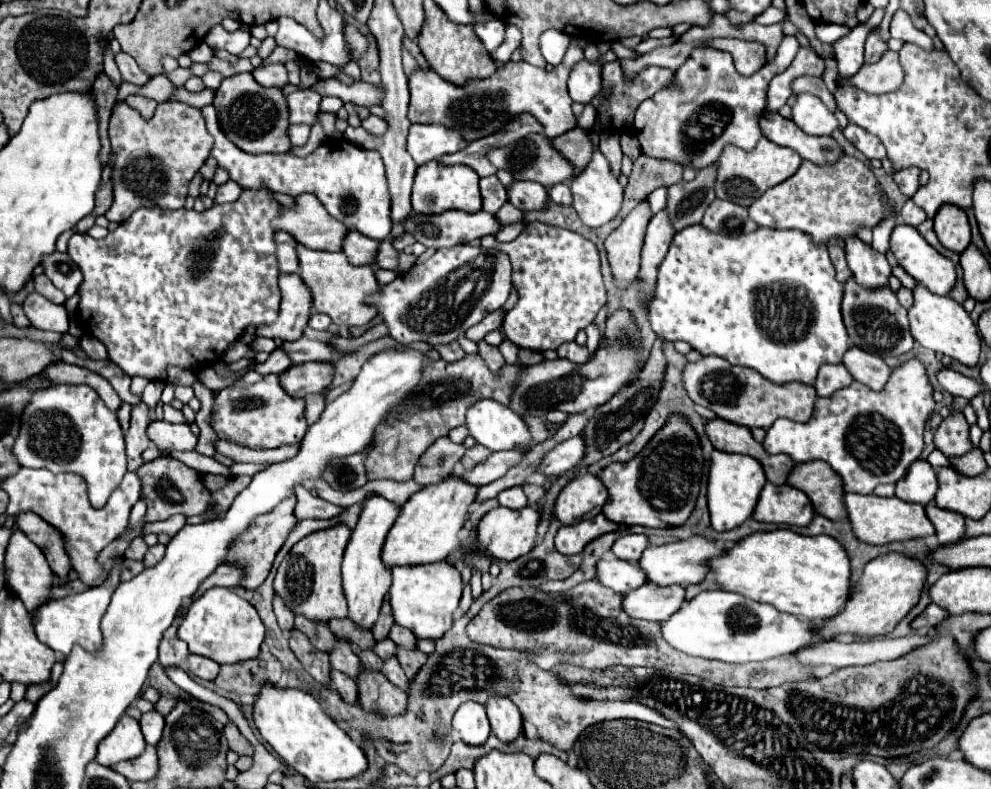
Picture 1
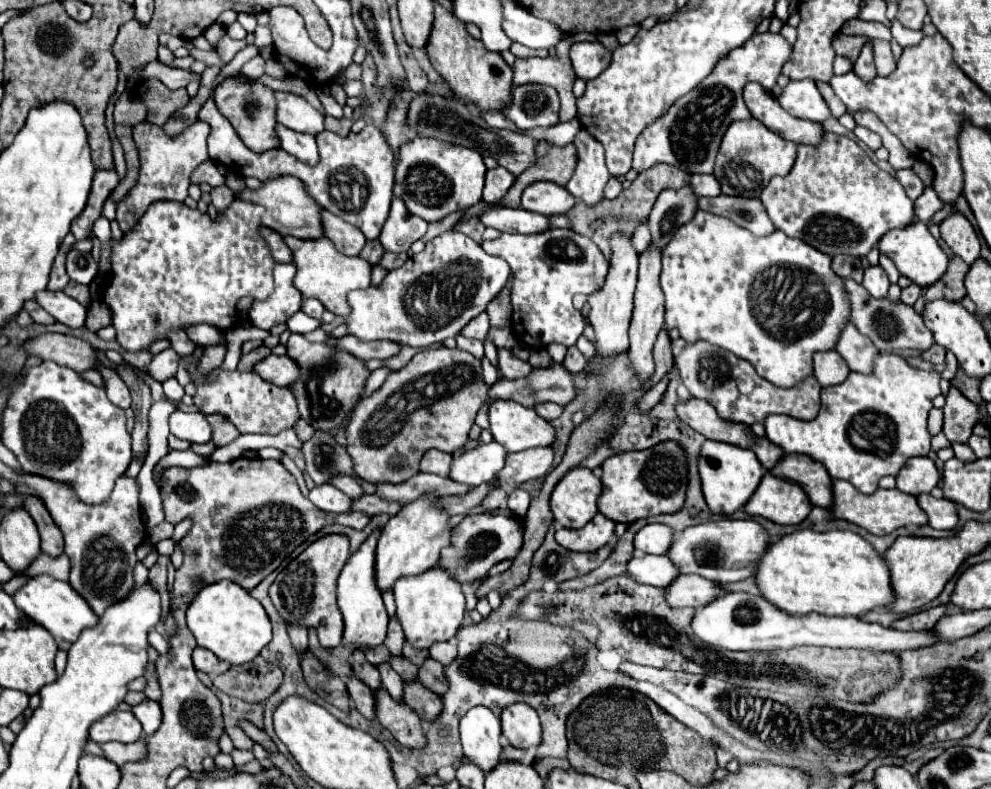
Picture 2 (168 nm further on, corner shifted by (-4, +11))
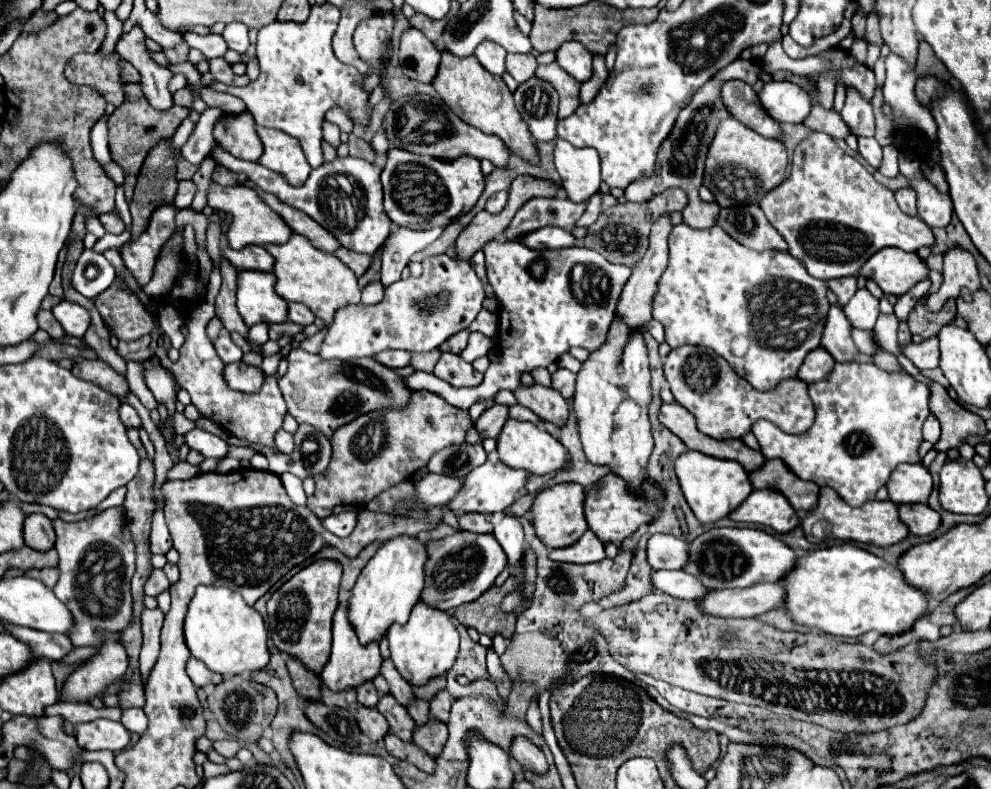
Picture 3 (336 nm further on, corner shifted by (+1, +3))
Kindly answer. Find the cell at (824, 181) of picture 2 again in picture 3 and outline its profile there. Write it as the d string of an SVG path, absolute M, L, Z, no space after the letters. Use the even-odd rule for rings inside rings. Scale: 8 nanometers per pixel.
M821 131L809 133L809 137L805 137L795 147L791 175L781 185L771 189L761 199L759 205L763 213L767 215L767 219L771 221L771 225L787 241L789 253L805 265L811 277L821 279L821 281L857 275L863 263L883 247L899 247L903 251L917 251L921 247L931 249L935 245L935 235L931 227L925 225L919 217L905 215L897 207L893 193L885 185L875 181L875 177L855 157L849 157L835 143L833 137Z

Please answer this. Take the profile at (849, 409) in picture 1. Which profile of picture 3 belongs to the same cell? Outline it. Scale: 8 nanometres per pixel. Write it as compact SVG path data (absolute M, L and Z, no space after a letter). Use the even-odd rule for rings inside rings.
M837 363L831 375L809 385L809 397L815 407L815 421L803 435L783 433L777 425L771 425L771 421L755 421L751 433L757 437L765 459L781 459L799 479L813 481L819 487L831 487L851 507L873 501L879 487L887 483L899 463L919 463L917 451L923 443L921 427L929 415L929 391L925 383L915 381L903 369L889 373L873 363Z

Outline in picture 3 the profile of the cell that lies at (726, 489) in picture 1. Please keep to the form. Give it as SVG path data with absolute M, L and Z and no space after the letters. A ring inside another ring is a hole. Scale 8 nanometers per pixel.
M685 451L683 455L679 455L679 459L675 461L675 473L677 473L681 491L689 503L691 511L695 513L695 517L701 523L715 523L715 521L727 517L753 491L753 487L749 483L749 475L739 463L709 457L699 451Z

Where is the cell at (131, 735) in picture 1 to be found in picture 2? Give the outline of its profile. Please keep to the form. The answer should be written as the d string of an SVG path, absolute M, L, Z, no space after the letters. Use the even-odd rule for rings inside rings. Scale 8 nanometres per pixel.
M114 711L90 727L90 739L96 743L134 743L140 737L142 725L130 711Z

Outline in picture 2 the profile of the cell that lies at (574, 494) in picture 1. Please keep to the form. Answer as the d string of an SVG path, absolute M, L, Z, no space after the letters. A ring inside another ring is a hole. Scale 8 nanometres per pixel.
M574 467L554 487L550 507L562 527L584 527L598 513L600 479L588 467Z

